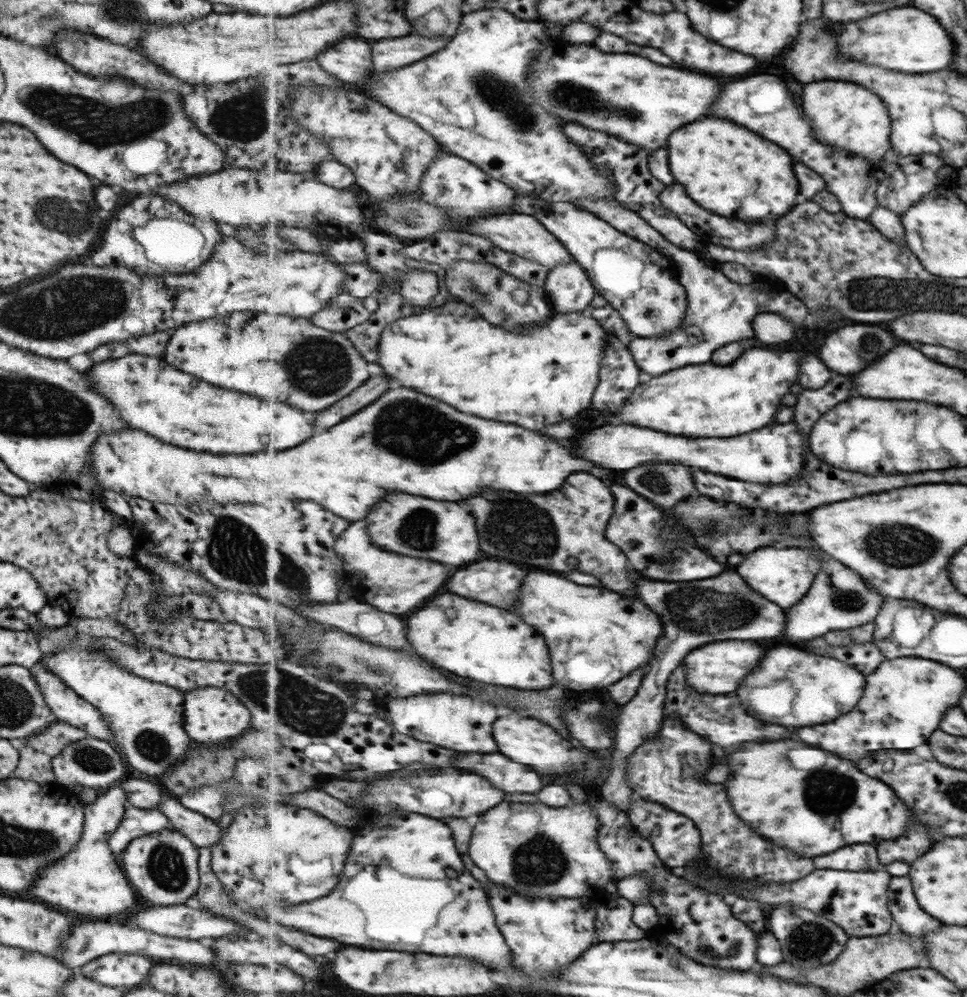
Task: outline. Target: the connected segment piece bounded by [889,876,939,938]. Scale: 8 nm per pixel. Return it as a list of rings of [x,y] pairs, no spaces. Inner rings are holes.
[[[909,876],[893,877],[891,880],[889,910],[897,927],[913,938],[937,932],[939,928],[939,921],[919,905]]]

